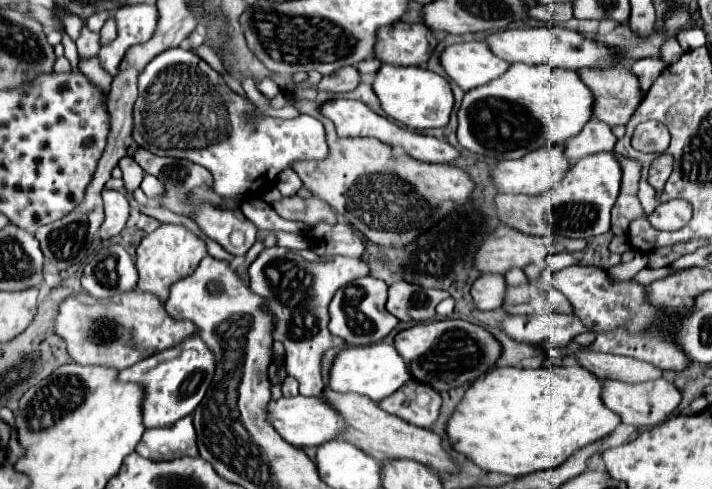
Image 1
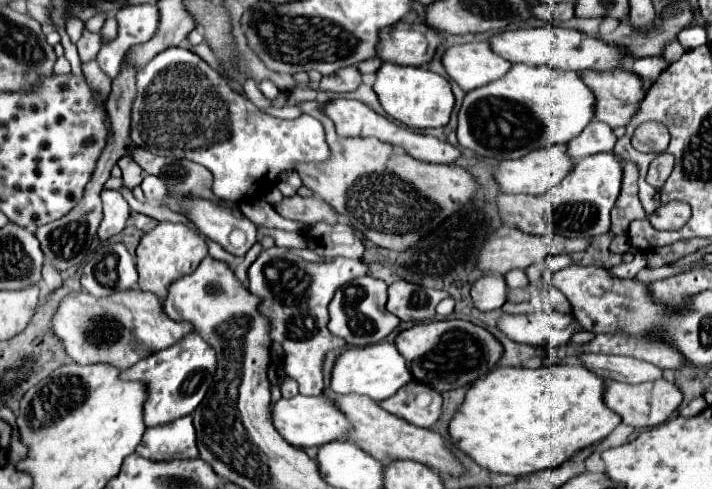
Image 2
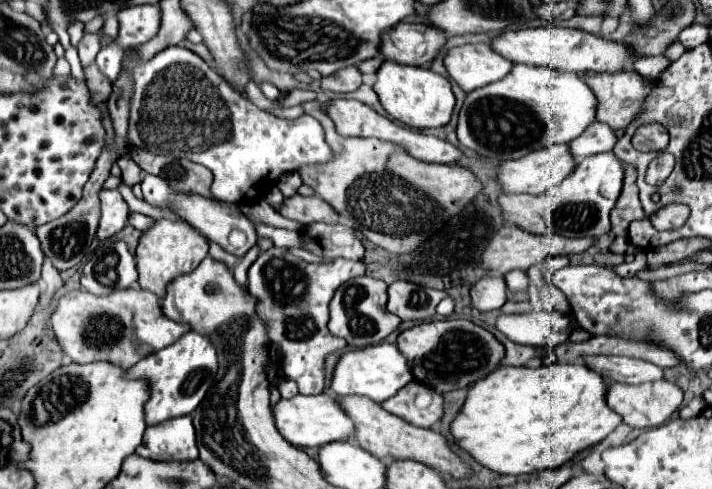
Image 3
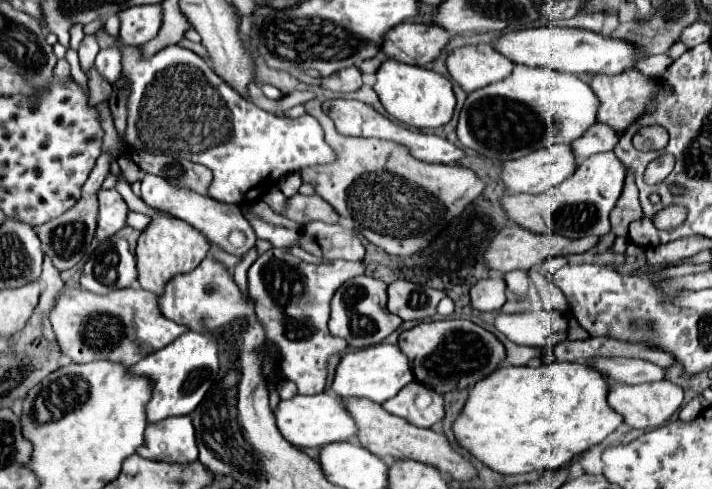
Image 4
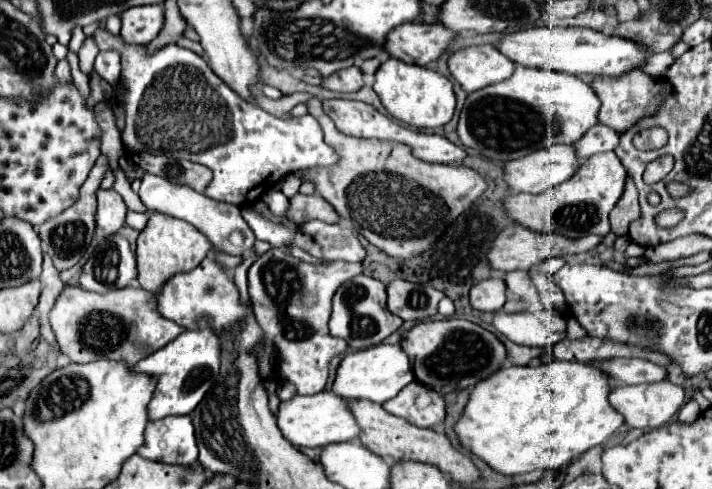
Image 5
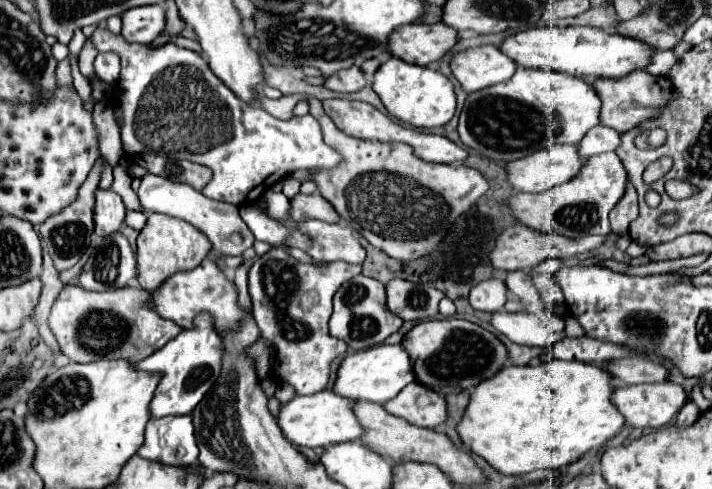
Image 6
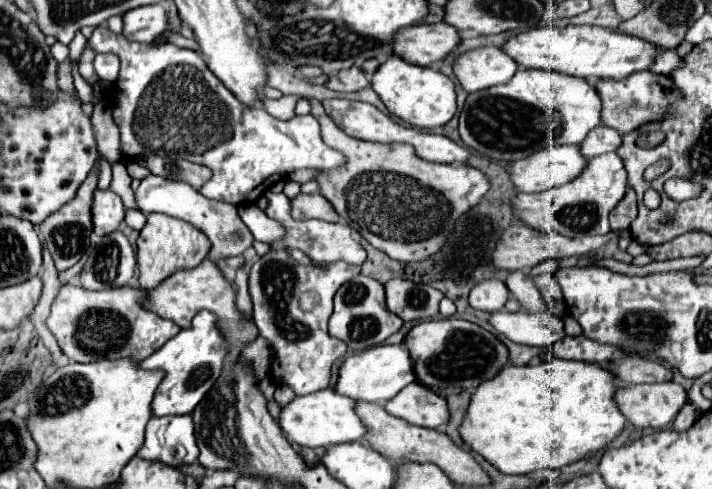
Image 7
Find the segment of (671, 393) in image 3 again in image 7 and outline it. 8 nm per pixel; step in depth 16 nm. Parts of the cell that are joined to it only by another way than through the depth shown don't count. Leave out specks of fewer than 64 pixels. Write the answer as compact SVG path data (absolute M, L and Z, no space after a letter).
M664 382L620 388L614 400L636 428L664 430L688 404L688 394L682 384Z

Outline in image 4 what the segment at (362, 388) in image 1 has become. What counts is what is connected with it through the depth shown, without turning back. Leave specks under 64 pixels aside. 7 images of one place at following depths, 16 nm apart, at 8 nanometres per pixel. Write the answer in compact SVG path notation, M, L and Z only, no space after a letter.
M382 342L376 346L368 346L364 350L344 354L338 368L336 368L332 392L338 396L344 396L344 398L362 396L362 398L382 404L386 400L394 398L412 380L414 380L414 374L410 370L410 362L408 362L406 354L398 346Z

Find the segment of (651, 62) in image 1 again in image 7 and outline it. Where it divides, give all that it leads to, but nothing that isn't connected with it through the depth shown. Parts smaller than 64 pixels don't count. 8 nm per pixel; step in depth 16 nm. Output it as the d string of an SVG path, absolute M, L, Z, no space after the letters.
M666 50L656 58L656 64L650 70L660 72L660 74L670 74L672 70L680 68L680 64L684 64L682 56L678 56L674 50Z

